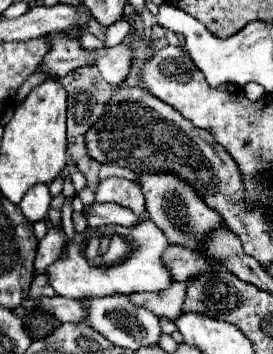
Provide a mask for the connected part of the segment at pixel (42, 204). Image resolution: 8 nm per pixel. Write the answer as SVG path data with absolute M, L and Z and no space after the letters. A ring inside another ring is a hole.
M39 184L39 186L31 188L31 190L23 196L19 208L23 210L25 218L35 224L35 222L39 222L39 220L45 220L47 210L49 210L49 202L51 202L49 188L47 188L45 184Z

